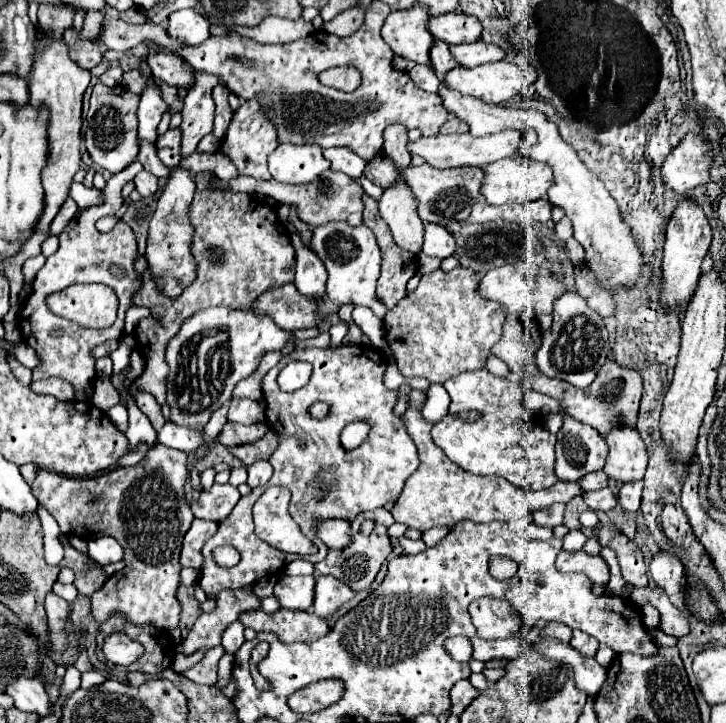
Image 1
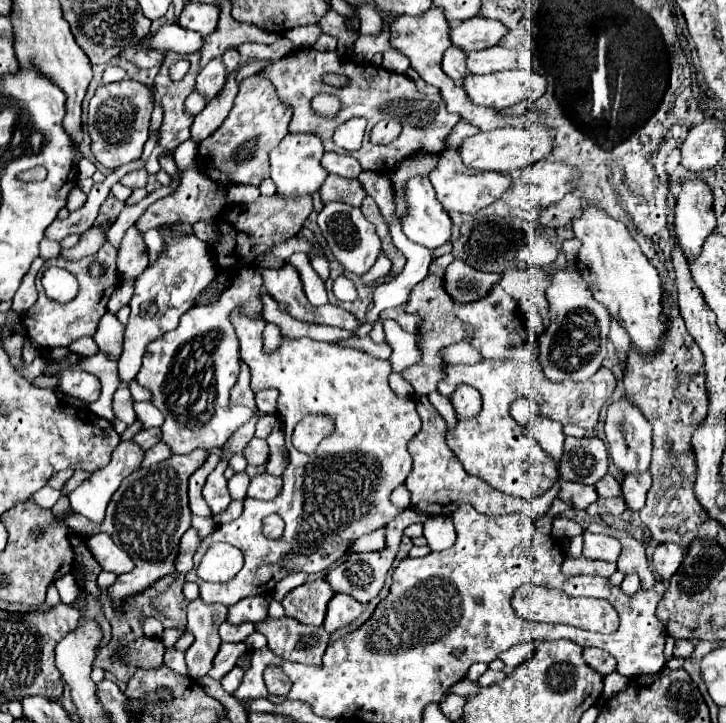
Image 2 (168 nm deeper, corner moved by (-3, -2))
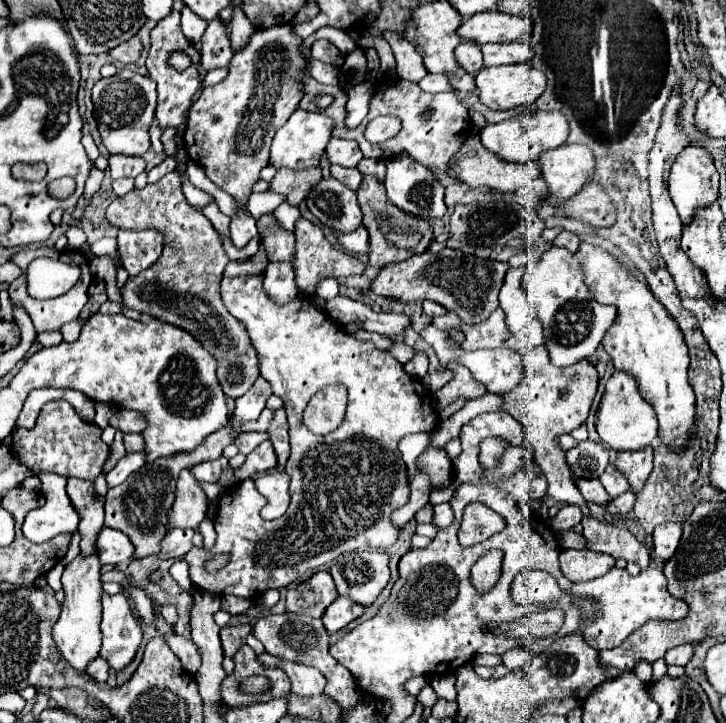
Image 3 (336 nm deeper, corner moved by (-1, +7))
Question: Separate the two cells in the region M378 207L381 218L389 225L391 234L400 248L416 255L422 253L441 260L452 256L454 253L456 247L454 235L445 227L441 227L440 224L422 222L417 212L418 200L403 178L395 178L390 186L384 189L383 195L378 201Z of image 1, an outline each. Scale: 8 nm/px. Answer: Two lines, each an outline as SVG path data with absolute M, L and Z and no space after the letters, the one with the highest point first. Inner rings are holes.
M395 178L388 188L384 189L383 195L378 201L379 213L385 220L396 244L413 254L420 254L422 248L422 220L418 216L418 200L410 190L410 186L404 182L403 178Z
M430 222L422 224L422 254L444 260L452 256L455 247L454 235L445 227Z

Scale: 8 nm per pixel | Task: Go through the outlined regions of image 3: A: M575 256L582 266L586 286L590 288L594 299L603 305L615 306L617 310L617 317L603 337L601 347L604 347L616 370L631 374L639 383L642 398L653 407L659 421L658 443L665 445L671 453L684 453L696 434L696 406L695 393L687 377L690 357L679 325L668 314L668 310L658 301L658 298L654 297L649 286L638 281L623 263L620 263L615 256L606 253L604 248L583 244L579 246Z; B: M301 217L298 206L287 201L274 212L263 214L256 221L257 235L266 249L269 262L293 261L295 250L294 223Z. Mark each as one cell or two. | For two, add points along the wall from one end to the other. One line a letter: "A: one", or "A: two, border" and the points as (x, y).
A: one
B: two, border (273, 212), (274, 219), (283, 227), (292, 231)

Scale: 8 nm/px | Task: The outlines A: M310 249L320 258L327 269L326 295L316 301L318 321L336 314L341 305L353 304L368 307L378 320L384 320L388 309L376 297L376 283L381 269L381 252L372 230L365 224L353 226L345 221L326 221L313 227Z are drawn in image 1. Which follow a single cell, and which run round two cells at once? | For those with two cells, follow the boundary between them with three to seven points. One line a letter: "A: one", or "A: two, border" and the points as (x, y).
A: one

